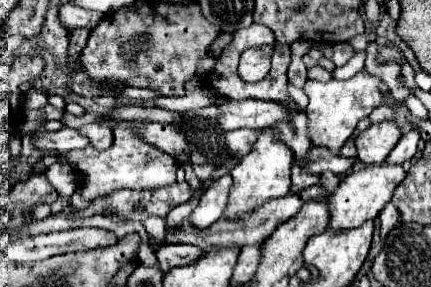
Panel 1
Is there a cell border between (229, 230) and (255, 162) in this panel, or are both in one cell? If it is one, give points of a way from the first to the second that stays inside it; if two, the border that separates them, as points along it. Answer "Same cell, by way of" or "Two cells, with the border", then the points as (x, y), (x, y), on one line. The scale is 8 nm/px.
Two cells, with the border (222, 218), (227, 219), (227, 221), (242, 221), (249, 213), (265, 205), (267, 201), (285, 197), (285, 195), (291, 192)

